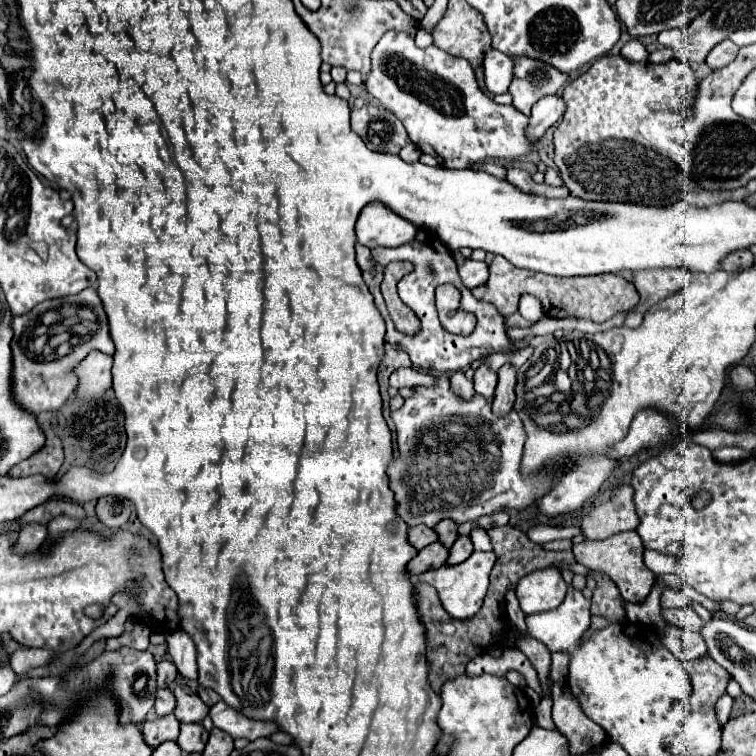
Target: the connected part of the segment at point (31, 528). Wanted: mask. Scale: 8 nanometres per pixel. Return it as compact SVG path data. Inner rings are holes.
M29 524L29 526L21 528L19 538L17 538L15 546L13 546L13 552L15 554L19 552L21 556L23 554L31 554L41 546L45 536L47 536L47 528L39 528L39 524Z

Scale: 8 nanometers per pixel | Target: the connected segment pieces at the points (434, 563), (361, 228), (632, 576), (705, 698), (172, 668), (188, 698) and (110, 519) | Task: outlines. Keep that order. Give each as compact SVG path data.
M433 542L431 546L423 548L423 550L415 556L415 560L411 560L409 572L417 576L417 574L421 574L421 572L425 572L425 570L439 568L439 566L443 566L443 564L447 562L447 558L449 558L449 548L443 546L441 542Z
M369 204L363 208L357 226L357 242L367 248L377 246L403 246L417 238L419 228L383 204Z
M621 532L605 540L591 540L591 542L581 542L573 546L573 554L577 562L587 566L589 570L603 572L605 576L609 576L617 584L623 600L629 600L629 602L645 600L645 596L649 594L655 582L655 574L643 562L643 550L645 548L637 532Z
M703 656L695 662L687 662L685 670L693 682L693 696L689 708L699 708L703 704L713 706L715 700L725 692L729 672L725 668L719 668L709 656Z
M163 660L157 664L157 686L159 688L167 688L175 680L175 676L177 676L177 666L173 662Z
M177 686L175 698L177 706L173 714L179 722L201 722L209 714L209 706L197 694L193 694L189 686Z
M105 496L97 502L97 518L109 528L121 528L131 516L131 502L119 496Z

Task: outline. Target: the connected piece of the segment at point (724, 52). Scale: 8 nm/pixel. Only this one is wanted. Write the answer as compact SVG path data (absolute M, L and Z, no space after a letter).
M727 38L727 40L719 42L719 44L709 52L709 56L707 56L707 66L709 66L711 70L721 68L723 64L729 64L731 60L735 60L737 52L739 52L739 46L733 44L733 42Z

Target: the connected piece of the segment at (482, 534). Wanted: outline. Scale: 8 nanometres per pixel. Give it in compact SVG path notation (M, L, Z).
M473 526L471 540L475 544L475 550L491 550L491 542L489 542L489 536L487 536L487 530L485 528Z

